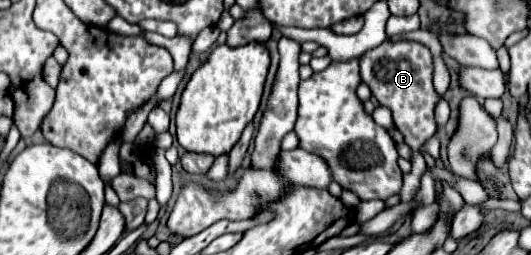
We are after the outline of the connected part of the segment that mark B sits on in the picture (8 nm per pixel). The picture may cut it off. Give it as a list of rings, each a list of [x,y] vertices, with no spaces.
[[[384,41],[360,57],[362,81],[372,89],[372,95],[376,97],[376,101],[380,105],[386,105],[392,109],[396,129],[404,135],[404,141],[414,151],[412,171],[408,175],[404,175],[400,203],[410,203],[416,197],[416,193],[420,189],[420,177],[426,171],[424,157],[420,155],[418,149],[438,131],[438,125],[434,119],[434,107],[438,105],[440,95],[434,91],[432,73],[434,73],[432,53],[428,47],[424,47],[422,43],[416,43],[416,41],[398,41],[398,43]]]

